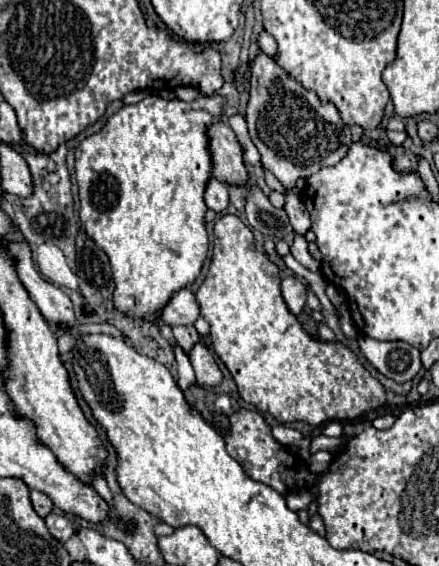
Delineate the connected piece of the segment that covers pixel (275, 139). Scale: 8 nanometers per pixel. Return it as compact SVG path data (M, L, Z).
M259 52L255 56L255 62L253 62L253 74L251 74L251 90L249 90L249 104L247 104L247 126L249 126L249 134L251 134L251 140L253 144L259 148L259 154L261 154L261 160L263 160L263 168L271 170L277 180L283 184L285 188L285 212L291 220L291 226L295 232L299 234L305 234L309 228L311 228L311 220L309 220L309 212L305 208L305 204L301 202L299 196L295 196L291 192L291 188L295 186L295 182L299 178L307 178L311 174L315 174L317 170L321 170L321 166L333 166L337 164L349 150L351 146L351 130L345 122L341 122L341 116L337 112L337 108L333 104L321 104L317 94L313 94L311 90L305 90L301 84L293 82L285 70L281 70L277 66L277 62Z

